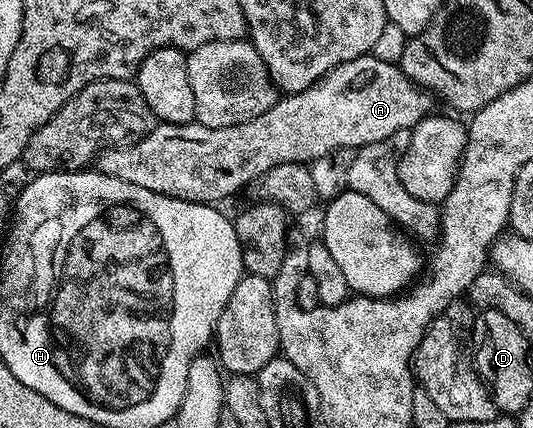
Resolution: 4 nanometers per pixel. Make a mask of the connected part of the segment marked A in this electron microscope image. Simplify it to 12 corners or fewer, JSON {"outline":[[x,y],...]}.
{"outline":[[374,54],[242,124],[158,123],[96,171],[216,205],[280,164],[412,130],[434,97]]}

